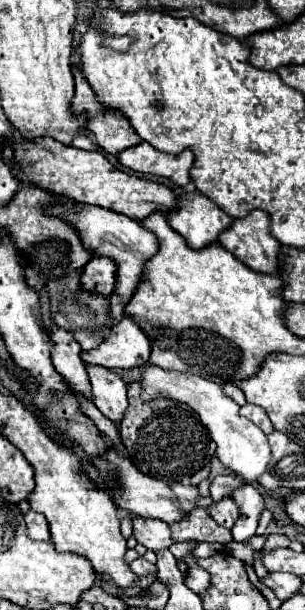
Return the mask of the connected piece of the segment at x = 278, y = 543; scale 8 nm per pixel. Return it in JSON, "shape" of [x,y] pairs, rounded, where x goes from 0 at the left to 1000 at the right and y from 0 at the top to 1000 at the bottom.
{"shape":[[[895,875],[872,884],[872,890],[866,890],[866,897],[859,897],[859,903],[866,907],[885,907],[885,900],[898,903],[915,897],[941,898],[948,897],[948,884],[941,879],[925,875]]]}

